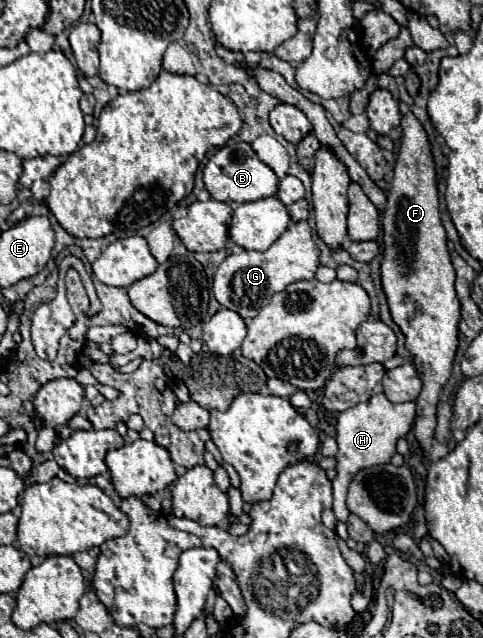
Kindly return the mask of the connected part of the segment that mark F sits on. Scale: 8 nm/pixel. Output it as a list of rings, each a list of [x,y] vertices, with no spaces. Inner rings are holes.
[[[399,104],[401,110],[401,128],[403,140],[399,158],[393,168],[393,186],[387,194],[387,206],[383,214],[383,262],[381,262],[381,286],[387,296],[387,304],[391,310],[393,322],[405,334],[405,348],[413,356],[419,378],[423,380],[423,390],[417,398],[417,418],[415,418],[415,436],[421,444],[421,450],[427,454],[429,444],[433,440],[435,430],[435,406],[439,402],[439,392],[443,384],[451,376],[451,366],[457,350],[457,332],[459,332],[459,316],[461,302],[455,292],[455,268],[451,264],[451,256],[447,250],[447,234],[439,216],[439,196],[435,184],[435,164],[429,148],[427,134],[419,120],[411,114],[407,104]]]

